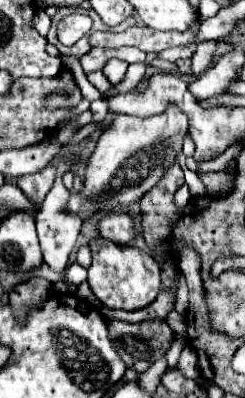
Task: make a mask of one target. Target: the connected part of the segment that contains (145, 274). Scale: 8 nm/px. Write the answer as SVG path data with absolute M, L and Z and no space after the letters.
M93 238L89 242L93 250L93 262L89 266L89 286L95 298L111 310L141 310L149 306L159 294L159 266L147 252L135 246L119 246L105 238Z

